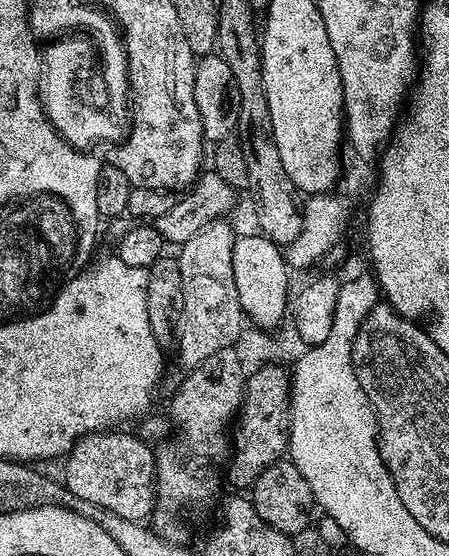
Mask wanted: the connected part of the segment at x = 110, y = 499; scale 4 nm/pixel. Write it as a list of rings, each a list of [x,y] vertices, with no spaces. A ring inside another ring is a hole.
[[[120,432],[86,434],[73,443],[64,462],[63,485],[75,498],[109,510],[131,522],[144,522],[156,502],[156,455],[143,438]]]

